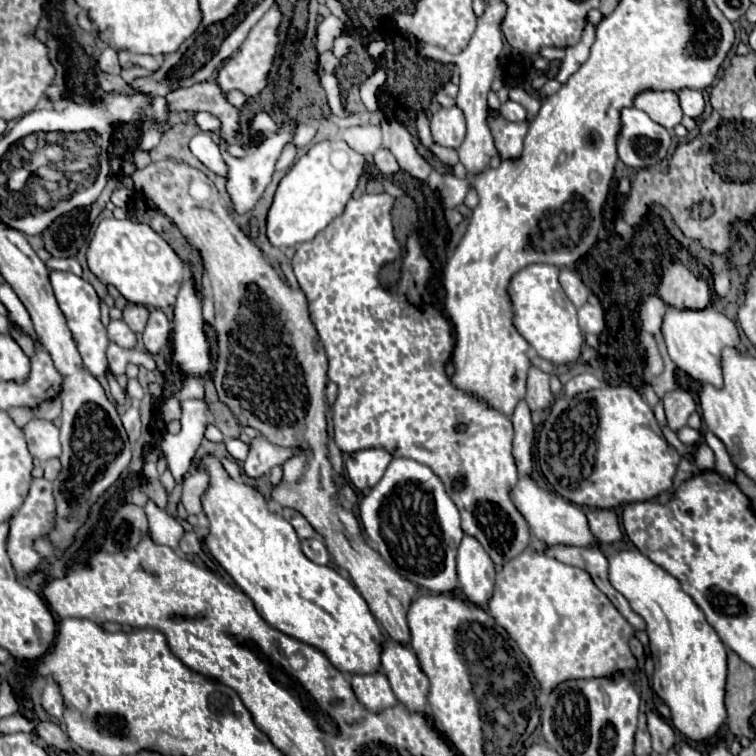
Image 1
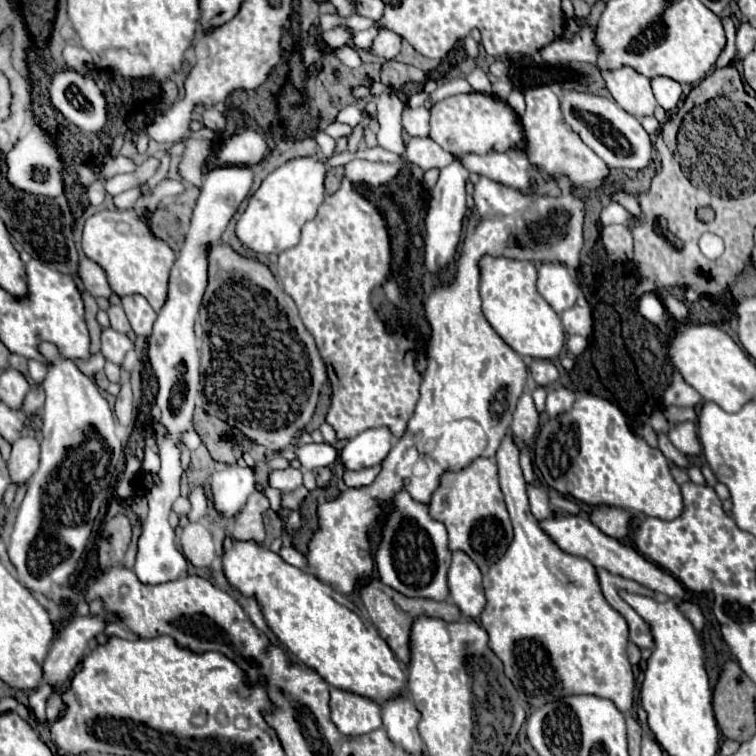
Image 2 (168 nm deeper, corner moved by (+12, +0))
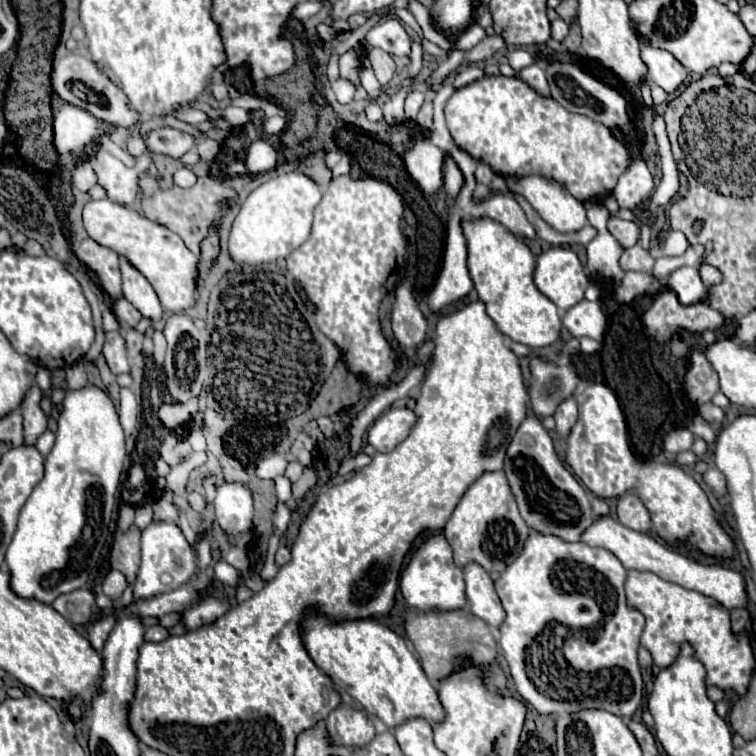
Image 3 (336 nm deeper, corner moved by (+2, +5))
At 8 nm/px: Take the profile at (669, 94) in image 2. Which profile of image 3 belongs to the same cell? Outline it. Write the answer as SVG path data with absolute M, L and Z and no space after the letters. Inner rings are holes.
M640 39L640 47L642 47L642 59L648 65L648 77L656 85L660 85L666 93L670 95L676 93L678 87L688 77L688 71L668 51L648 47L642 39Z

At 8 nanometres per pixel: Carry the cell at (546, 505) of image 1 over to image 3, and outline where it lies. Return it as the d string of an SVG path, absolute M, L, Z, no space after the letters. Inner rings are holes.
M610 515L594 519L594 525L590 525L590 529L586 529L586 533L582 533L582 541L588 543L588 545L594 545L594 547L604 547L604 549L612 551L626 569L656 573L658 577L662 577L662 579L666 579L670 583L682 585L686 589L692 589L692 591L698 591L698 593L702 593L706 597L716 599L726 609L746 605L744 579L742 579L740 573L736 573L732 569L724 569L720 565L704 565L704 563L694 561L694 559L690 559L690 557L686 557L682 553L666 549L664 545L660 545L650 535L632 531L632 529L624 527L618 519L614 519Z

